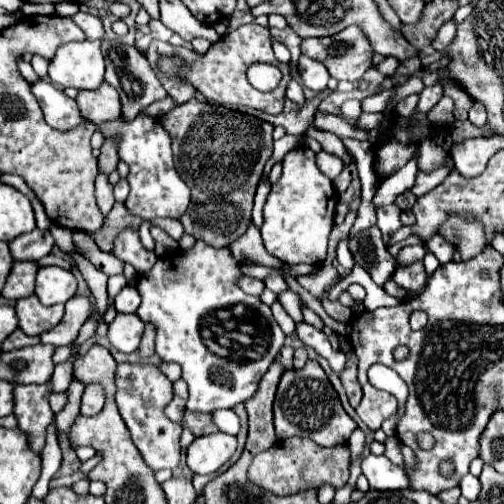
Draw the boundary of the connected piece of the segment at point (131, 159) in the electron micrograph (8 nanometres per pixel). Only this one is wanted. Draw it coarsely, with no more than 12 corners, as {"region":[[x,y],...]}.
{"region":[[140,113],[98,125],[130,165],[126,209],[180,219],[190,203],[172,137]]}

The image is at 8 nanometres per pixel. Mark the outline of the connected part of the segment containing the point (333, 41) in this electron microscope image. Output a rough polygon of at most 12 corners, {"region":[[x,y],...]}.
{"region":[[358,27],[308,37],[302,55],[338,81],[360,81],[372,47]]}

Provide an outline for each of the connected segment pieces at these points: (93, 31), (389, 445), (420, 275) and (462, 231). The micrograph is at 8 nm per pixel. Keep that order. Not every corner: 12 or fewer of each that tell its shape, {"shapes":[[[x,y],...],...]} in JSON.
{"shapes":[[[84,11],[72,15],[86,39],[102,39],[102,19]],[[386,437],[386,457],[394,465],[404,465],[400,439]],[[422,261],[398,265],[392,281],[406,291],[426,283]],[[456,217],[444,223],[446,237],[467,261],[482,252],[481,223]]]}

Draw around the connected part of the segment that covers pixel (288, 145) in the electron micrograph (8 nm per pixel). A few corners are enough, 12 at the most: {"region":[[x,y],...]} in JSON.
{"region":[[286,134],[273,143],[271,158],[263,175],[268,176],[273,165],[299,145],[300,139]]}

